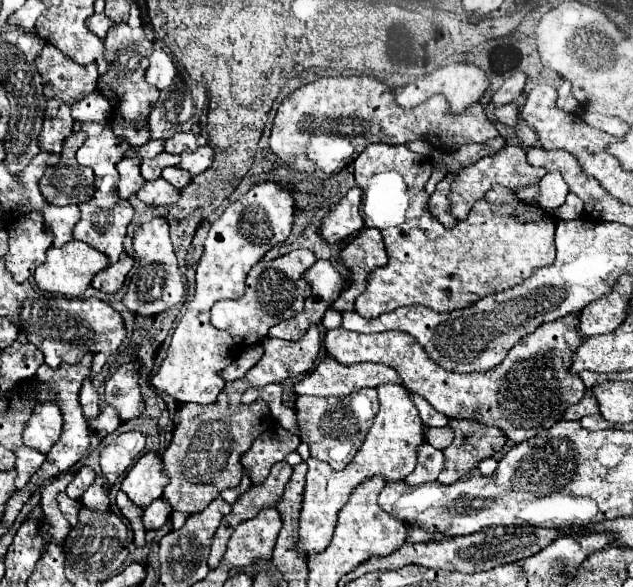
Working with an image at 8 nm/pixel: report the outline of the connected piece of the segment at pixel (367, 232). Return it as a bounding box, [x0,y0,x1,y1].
[332,227,388,313]

